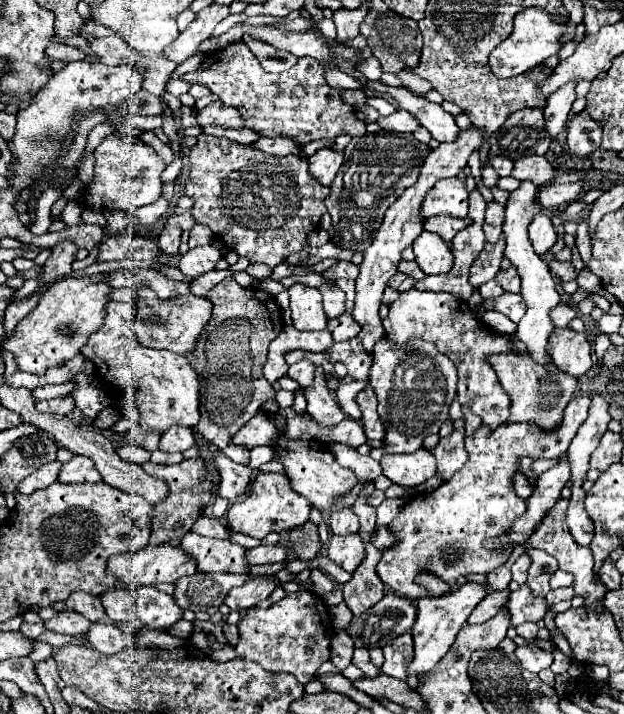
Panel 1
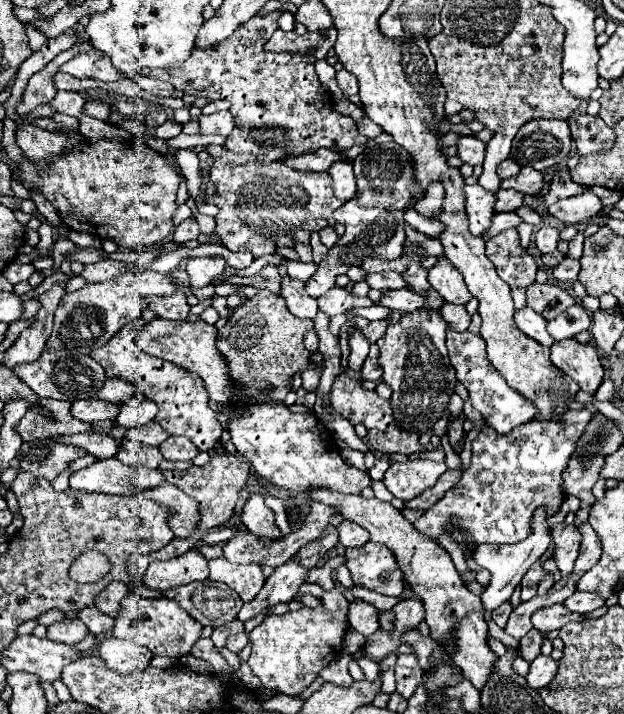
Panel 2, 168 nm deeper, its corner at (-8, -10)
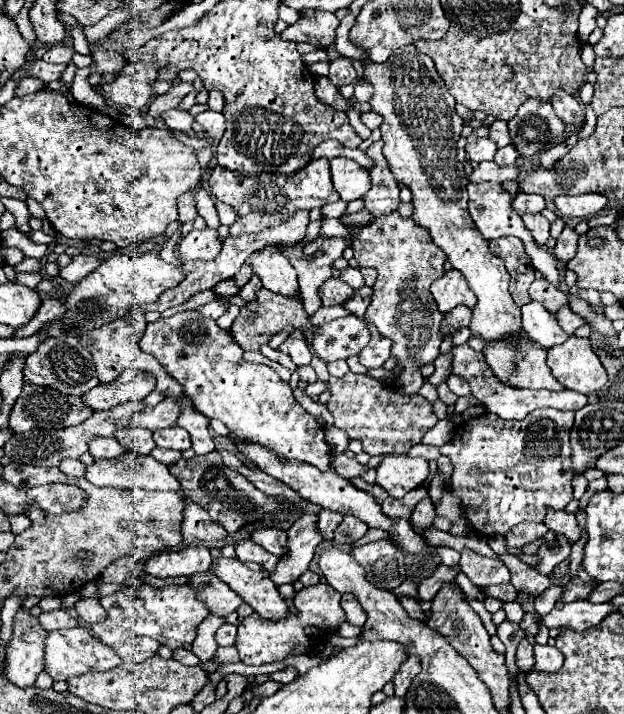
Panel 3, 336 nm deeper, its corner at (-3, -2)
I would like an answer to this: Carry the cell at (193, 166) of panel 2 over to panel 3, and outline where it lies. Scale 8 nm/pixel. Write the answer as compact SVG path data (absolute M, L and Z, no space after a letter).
M199 188L199 190L195 190L195 192L197 192L195 198L197 198L197 210L199 210L199 216L205 218L207 226L211 226L211 228L219 228L221 222L219 222L219 216L217 216L215 204L211 202L211 196L207 194L205 188Z

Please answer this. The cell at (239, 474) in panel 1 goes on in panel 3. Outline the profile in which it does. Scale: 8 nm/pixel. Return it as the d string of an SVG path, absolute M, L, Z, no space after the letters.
M265 528L253 532L253 542L263 546L267 552L275 554L277 558L285 556L285 544L287 544L287 534L277 528Z

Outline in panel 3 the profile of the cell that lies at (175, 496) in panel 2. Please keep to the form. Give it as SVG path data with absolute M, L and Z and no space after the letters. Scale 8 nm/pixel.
M187 500L185 520L183 520L183 538L185 538L185 544L219 542L227 538L227 532L225 528L221 528L221 524L211 520L211 516L203 508Z

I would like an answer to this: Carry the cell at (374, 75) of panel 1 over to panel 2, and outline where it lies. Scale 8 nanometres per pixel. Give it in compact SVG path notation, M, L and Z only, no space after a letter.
M340 70L336 74L336 78L338 78L338 86L342 88L342 92L346 96L354 96L356 94L356 78L348 70Z

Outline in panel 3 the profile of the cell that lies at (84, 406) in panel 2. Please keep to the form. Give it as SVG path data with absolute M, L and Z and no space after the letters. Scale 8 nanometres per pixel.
M125 370L117 380L109 384L99 384L89 390L83 400L93 410L111 410L127 400L145 400L147 394L155 390L155 376L143 370Z

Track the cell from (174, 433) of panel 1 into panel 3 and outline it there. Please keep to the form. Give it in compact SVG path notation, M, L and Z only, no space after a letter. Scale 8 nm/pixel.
M179 426L153 432L153 440L161 448L171 448L171 450L187 450L187 448L191 448L189 432L185 428L179 428Z

